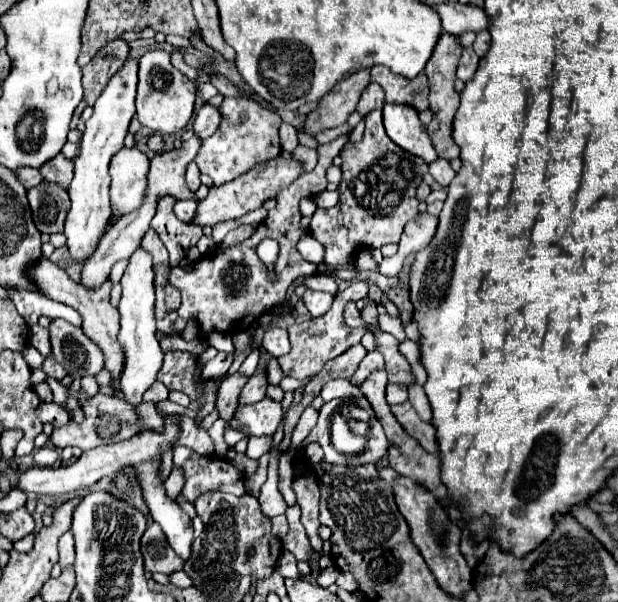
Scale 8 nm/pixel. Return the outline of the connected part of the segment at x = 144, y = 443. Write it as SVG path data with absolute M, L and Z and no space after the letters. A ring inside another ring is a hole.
M166 418L166 428L164 432L154 432L154 430L144 430L142 434L134 434L132 438L110 444L110 446L98 446L94 450L84 452L74 464L70 466L58 466L58 468L40 468L34 466L26 472L20 474L18 478L18 488L24 492L34 492L34 494L44 494L44 496L60 496L66 492L76 492L76 490L88 490L92 488L100 478L110 476L118 472L120 468L128 468L130 464L138 464L144 460L152 460L158 454L164 454L168 448L172 448L174 440L178 438L180 430L174 418Z

